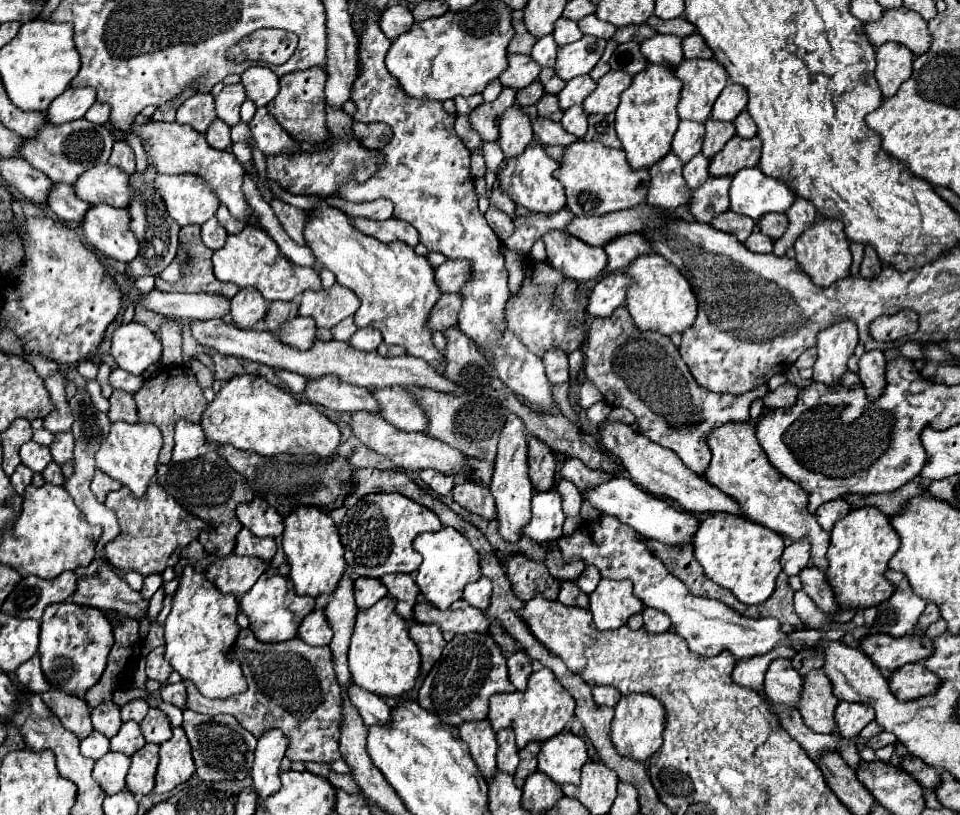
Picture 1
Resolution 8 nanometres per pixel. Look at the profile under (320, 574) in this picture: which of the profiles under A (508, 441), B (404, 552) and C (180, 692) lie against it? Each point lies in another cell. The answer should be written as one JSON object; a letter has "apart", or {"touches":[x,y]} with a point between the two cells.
{"A":"apart","B":{"touches":[342,545]},"C":"apart"}

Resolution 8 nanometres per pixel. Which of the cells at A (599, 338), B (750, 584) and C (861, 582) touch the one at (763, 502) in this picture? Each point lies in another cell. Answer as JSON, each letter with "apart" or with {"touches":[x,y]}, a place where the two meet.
{"A":{"touches":[710,434]},"B":{"touches":[762,525]},"C":{"touches":[829,540]}}

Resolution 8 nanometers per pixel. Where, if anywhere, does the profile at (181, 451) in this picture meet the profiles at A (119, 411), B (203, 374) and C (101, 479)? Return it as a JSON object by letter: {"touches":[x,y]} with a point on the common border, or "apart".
{"A":"apart","B":"apart","C":"apart"}

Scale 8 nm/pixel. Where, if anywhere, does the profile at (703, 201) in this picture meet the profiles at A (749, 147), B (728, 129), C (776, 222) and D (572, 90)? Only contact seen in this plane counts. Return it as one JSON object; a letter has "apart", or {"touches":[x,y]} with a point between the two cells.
{"A":{"touches":[720,176]},"B":"apart","C":"apart","D":"apart"}

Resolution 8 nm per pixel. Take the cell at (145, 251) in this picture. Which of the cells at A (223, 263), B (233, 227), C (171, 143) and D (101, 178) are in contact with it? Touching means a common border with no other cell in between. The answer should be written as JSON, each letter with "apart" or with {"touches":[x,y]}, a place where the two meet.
{"A":"apart","B":"apart","C":{"touches":[153,169]},"D":{"touches":[134,191]}}

